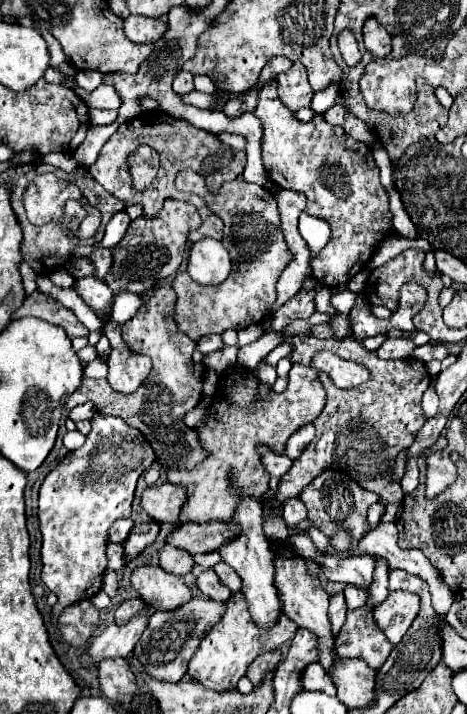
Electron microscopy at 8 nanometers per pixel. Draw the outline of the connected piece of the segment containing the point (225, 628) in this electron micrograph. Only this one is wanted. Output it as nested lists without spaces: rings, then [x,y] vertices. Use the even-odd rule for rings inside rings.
[[[237,592],[227,602],[227,614],[223,614],[221,622],[215,624],[211,634],[207,634],[203,638],[203,644],[195,652],[195,658],[191,658],[187,676],[193,682],[199,682],[199,684],[203,684],[203,686],[207,686],[211,690],[219,690],[219,692],[235,690],[237,682],[247,674],[249,664],[259,654],[281,648],[289,638],[293,638],[295,630],[297,630],[297,624],[293,620],[289,620],[285,614],[281,614],[279,624],[273,626],[271,630],[257,630],[257,626],[253,624],[251,616],[249,616],[247,602],[245,602],[243,594]]]

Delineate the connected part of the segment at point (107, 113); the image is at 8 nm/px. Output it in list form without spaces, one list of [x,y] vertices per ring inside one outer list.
[[[91,110],[89,116],[93,124],[113,124],[117,118],[117,110]]]

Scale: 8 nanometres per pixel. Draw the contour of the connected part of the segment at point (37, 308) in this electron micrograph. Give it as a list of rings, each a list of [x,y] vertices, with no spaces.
[[[33,292],[31,296],[27,296],[23,306],[13,312],[13,320],[25,318],[25,316],[35,316],[35,318],[41,318],[41,320],[47,320],[51,324],[61,326],[69,338],[87,336],[85,326],[75,318],[75,314],[71,310],[63,308],[53,298],[47,298],[41,292]]]

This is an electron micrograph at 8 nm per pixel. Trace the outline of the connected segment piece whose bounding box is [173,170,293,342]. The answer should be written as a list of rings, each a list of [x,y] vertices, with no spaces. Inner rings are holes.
[[[183,170],[177,174],[177,188],[183,192],[201,194],[209,208],[225,220],[223,244],[229,248],[233,270],[225,282],[219,286],[201,286],[193,282],[187,272],[179,272],[173,280],[173,290],[177,294],[175,302],[175,324],[193,342],[207,334],[223,334],[225,330],[243,330],[251,324],[263,322],[267,312],[273,308],[273,296],[277,292],[275,284],[291,262],[293,254],[285,244],[279,228],[279,210],[271,192],[263,186],[247,184],[243,178],[225,182],[217,194],[209,192],[205,180],[195,174],[195,170]],[[245,214],[245,216],[243,216]],[[245,230],[245,232],[235,232]]]

